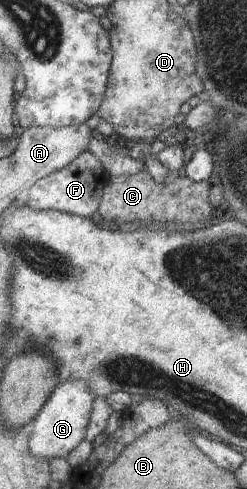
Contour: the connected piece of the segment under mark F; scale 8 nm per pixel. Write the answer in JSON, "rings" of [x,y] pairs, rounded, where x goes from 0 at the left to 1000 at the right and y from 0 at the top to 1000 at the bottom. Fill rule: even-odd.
{"rings":[[[356,307],[263,346],[239,346],[142,374],[105,397],[105,407],[142,431],[227,429],[324,444],[397,446],[417,391],[437,378],[441,362],[417,333]]]}

